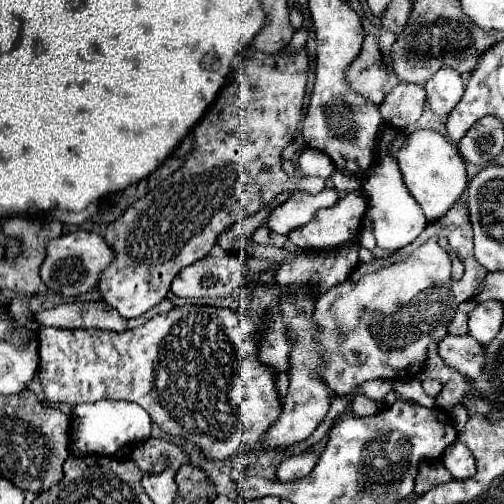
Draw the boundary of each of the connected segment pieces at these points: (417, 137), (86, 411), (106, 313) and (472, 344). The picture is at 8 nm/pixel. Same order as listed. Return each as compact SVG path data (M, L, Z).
M419 129L407 135L405 143L397 151L397 161L399 161L407 189L415 197L415 201L421 205L427 221L441 219L467 187L465 159L461 157L459 149L437 131Z
M95 401L77 405L73 409L73 435L71 435L71 453L99 453L115 455L123 445L137 441L147 441L151 437L151 417L137 403L131 401Z
M163 299L157 307L151 307L145 315L135 319L125 319L113 311L105 301L99 303L63 303L47 311L39 311L35 319L45 327L63 327L63 329L109 329L109 331L127 331L135 329L159 313L169 313L175 305L171 299Z
M447 335L445 341L439 345L439 355L447 365L453 369L461 371L463 375L477 379L483 369L485 369L485 349L473 335L463 335L463 337L453 337Z

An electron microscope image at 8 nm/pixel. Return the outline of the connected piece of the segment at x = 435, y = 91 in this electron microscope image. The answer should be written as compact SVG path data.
M441 67L427 83L427 103L435 115L447 115L461 99L465 91L463 75L453 67Z

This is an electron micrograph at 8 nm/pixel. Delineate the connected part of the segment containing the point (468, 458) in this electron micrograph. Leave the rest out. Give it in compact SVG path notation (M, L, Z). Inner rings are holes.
M461 441L453 443L453 447L447 447L441 461L455 479L467 479L475 473L475 457Z

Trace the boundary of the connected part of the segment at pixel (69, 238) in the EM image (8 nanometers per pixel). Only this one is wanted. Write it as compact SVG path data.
M73 231L49 243L47 259L41 265L41 279L53 293L61 293L63 297L79 297L97 289L101 271L113 263L113 259L115 251L101 235L89 231Z

